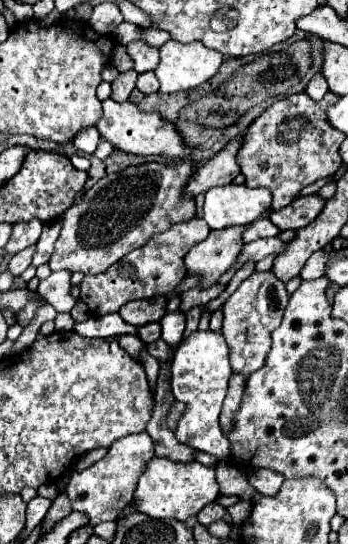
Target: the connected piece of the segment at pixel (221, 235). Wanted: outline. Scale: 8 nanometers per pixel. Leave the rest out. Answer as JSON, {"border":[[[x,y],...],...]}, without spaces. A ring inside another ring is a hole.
{"border":[[[242,226],[210,230],[204,242],[190,248],[184,264],[190,272],[200,276],[204,288],[210,288],[216,278],[236,262],[242,248],[242,232]]]}

